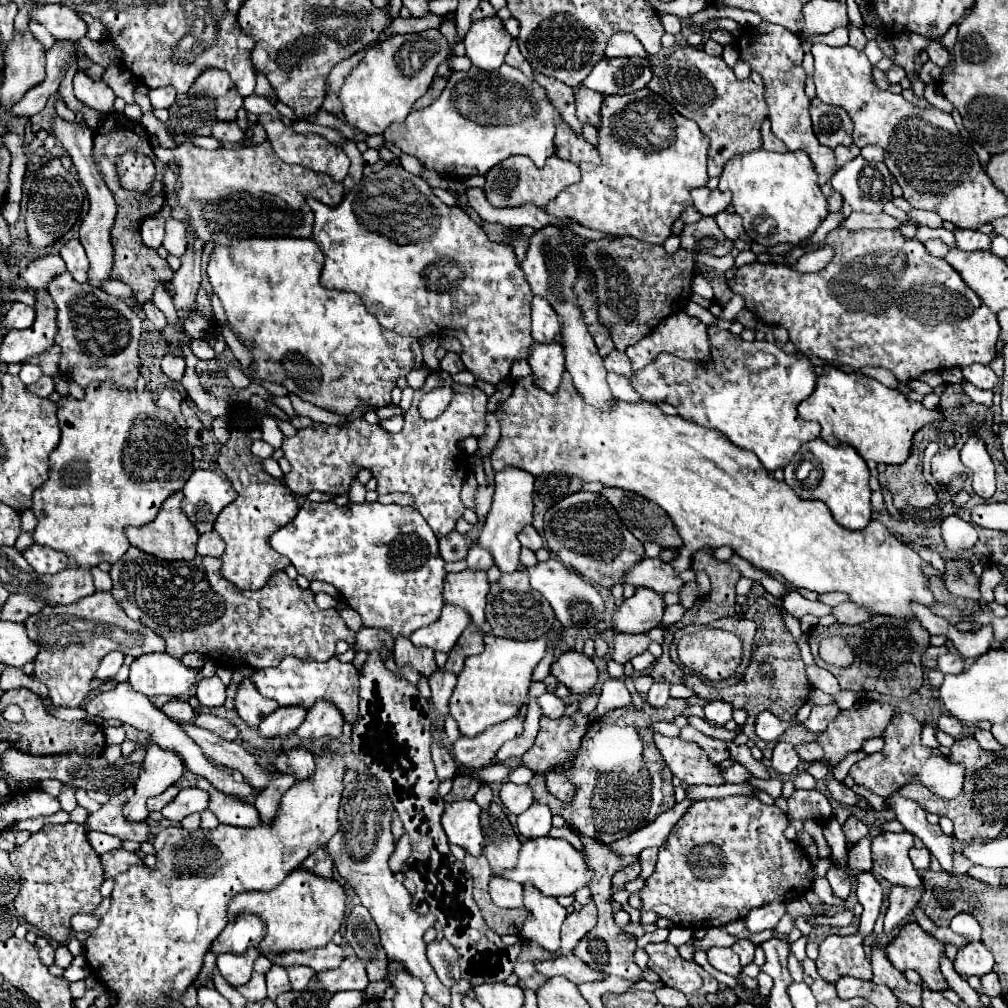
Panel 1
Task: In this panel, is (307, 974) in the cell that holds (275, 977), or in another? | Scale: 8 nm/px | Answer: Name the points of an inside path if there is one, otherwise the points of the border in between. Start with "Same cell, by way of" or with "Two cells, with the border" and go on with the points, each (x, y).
Two cells, with the border (285, 967), (286, 972), (289, 976), (289, 981), (292, 990)

